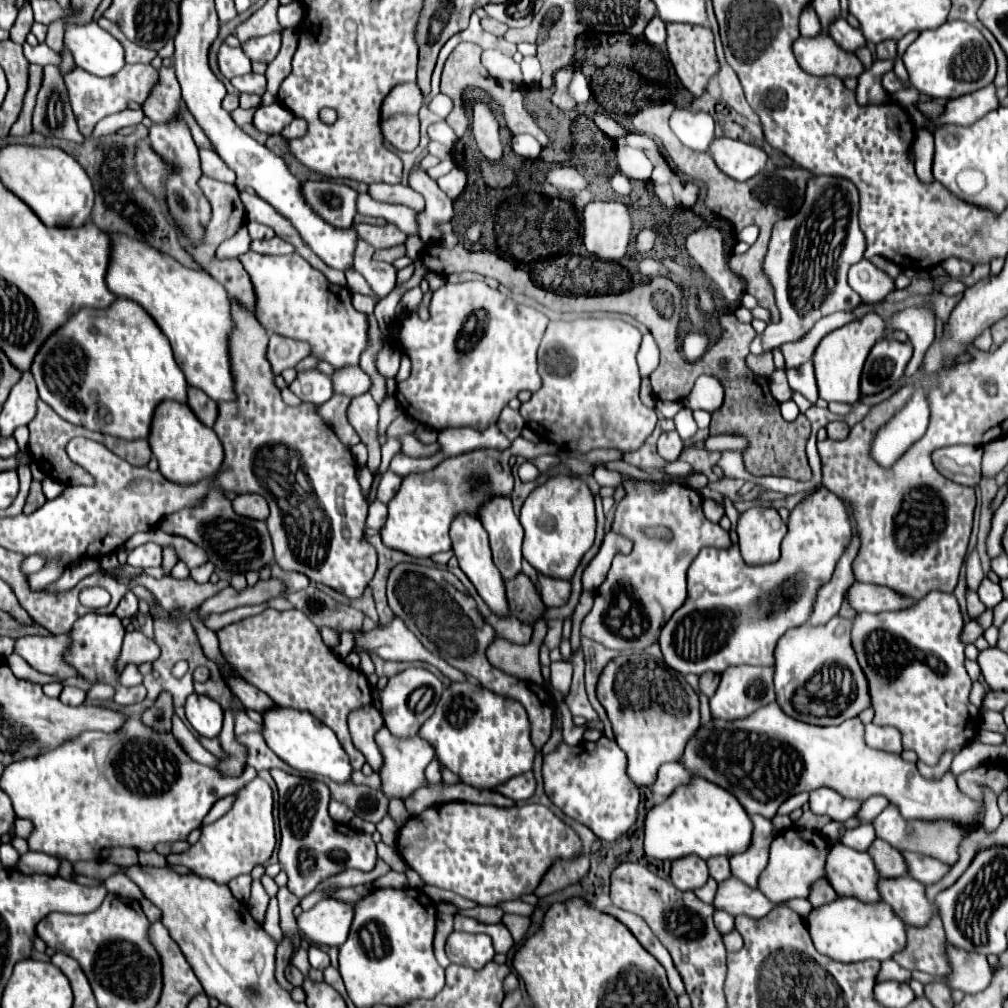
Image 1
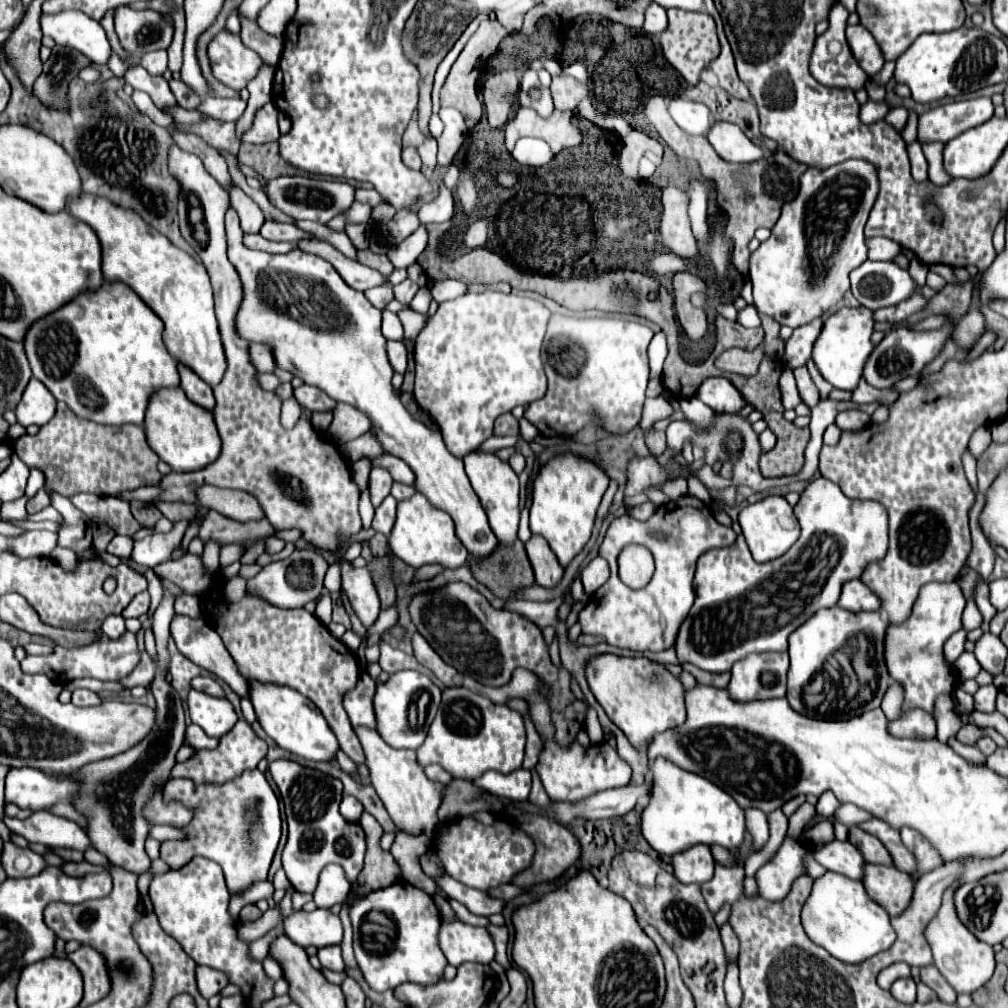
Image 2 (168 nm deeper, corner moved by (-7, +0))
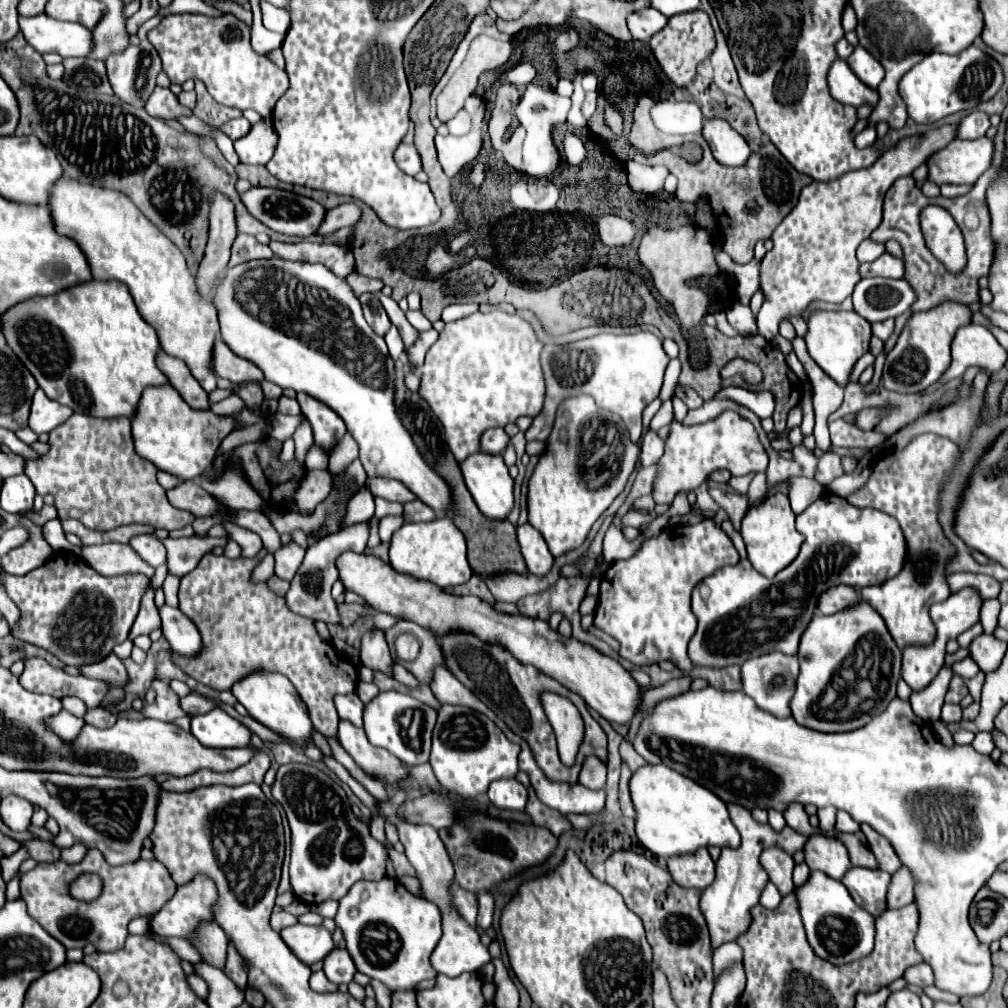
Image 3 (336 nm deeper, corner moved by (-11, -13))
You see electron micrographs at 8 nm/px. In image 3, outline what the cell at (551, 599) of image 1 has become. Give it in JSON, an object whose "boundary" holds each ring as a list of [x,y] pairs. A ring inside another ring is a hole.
{"boundary":[[[528,523],[518,525],[516,527],[516,535],[518,535],[518,545],[522,551],[522,557],[526,561],[528,571],[536,573],[536,575],[544,575],[550,571],[552,567],[552,553],[546,547],[546,541],[542,539],[542,535]]]}

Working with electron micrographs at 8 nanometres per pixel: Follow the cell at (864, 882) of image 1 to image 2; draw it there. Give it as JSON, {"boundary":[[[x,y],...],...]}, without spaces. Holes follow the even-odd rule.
{"boundary":[[[832,840],[830,844],[816,848],[816,862],[822,864],[826,870],[842,874],[850,880],[864,880],[864,856],[856,846],[850,842],[840,842]]]}

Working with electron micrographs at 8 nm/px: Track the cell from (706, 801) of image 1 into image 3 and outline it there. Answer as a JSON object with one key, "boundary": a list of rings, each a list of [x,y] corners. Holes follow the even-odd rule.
{"boundary":[[[644,765],[630,777],[630,797],[636,809],[636,835],[658,857],[692,853],[698,847],[738,847],[740,835],[730,821],[726,803],[706,787],[686,779],[666,765]]]}

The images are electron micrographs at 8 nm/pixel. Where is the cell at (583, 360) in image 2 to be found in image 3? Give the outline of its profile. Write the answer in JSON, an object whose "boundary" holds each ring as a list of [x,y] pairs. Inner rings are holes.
{"boundary":[[[640,331],[634,335],[600,333],[568,345],[550,343],[542,349],[540,361],[546,379],[546,399],[542,411],[532,419],[532,425],[526,431],[526,441],[546,441],[560,401],[582,393],[592,395],[598,407],[620,415],[630,431],[630,439],[638,441],[642,435],[642,411],[658,397],[670,357],[664,353],[662,341],[656,335]]]}

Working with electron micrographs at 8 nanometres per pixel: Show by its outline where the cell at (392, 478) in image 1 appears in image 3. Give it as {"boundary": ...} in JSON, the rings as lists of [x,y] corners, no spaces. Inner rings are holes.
{"boundary":[[[422,501],[404,503],[404,521],[434,521],[436,513]]]}

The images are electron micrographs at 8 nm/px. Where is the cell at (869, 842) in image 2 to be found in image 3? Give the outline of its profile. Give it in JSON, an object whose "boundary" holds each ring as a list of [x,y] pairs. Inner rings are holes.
{"boundary":[[[834,831],[834,835],[836,835],[838,841],[842,841],[846,845],[852,865],[876,869],[876,857],[872,855],[872,851],[870,851],[870,847],[868,847],[862,831],[856,831],[856,833],[840,833],[840,831]]]}

